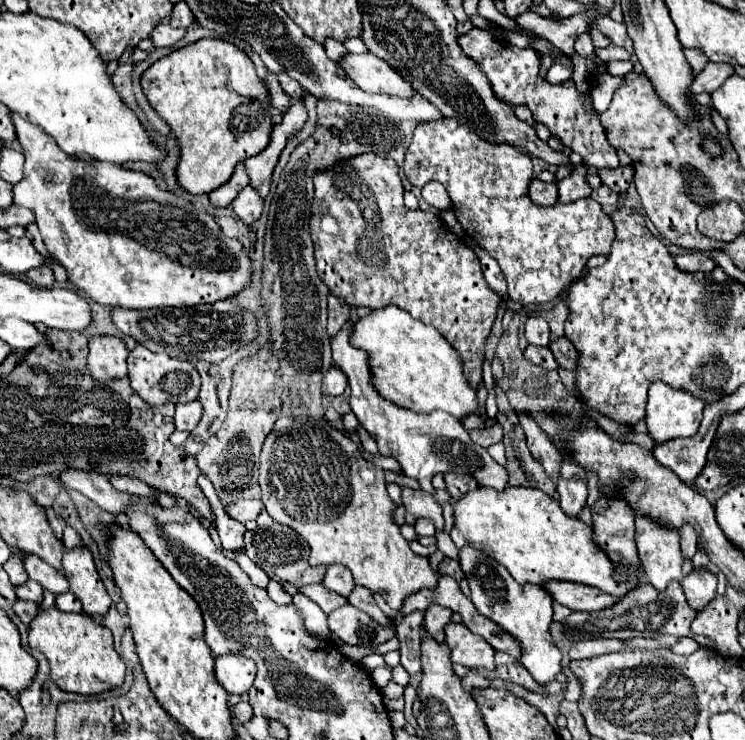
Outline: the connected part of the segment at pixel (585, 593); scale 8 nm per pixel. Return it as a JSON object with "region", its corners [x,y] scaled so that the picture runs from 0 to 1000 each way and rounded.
{"region":[[[729,788],[729,793],[742,812],[764,820],[766,826],[807,826],[828,812],[828,807],[780,788]]]}

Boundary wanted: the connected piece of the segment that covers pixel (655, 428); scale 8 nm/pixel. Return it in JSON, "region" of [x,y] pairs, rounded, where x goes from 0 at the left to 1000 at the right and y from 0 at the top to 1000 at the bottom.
{"region":[[[887,515],[877,518],[871,523],[871,539],[868,539],[868,558],[866,558],[866,574],[868,574],[868,588],[879,599],[895,599],[909,591],[928,591],[936,585],[941,561],[944,561],[946,545],[922,528],[909,528]]]}

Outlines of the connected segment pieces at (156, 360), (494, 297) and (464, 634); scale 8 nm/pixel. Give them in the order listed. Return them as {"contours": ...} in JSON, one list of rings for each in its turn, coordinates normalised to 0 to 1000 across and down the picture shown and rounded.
{"contours":[[[[184,466],[170,482],[170,496],[173,496],[176,523],[200,547],[216,547],[230,539],[235,539],[238,545],[251,545],[251,542],[262,542],[267,534],[267,520],[270,520],[267,504],[254,488],[240,488],[219,477],[203,477],[197,469]]],[[[487,207],[420,239],[423,269],[417,280],[417,323],[423,331],[426,372],[450,401],[463,404],[471,415],[490,412],[495,418],[530,412],[549,420],[554,431],[584,442],[597,461],[608,464],[621,491],[627,518],[640,528],[646,520],[648,464],[659,447],[670,399],[662,396],[646,369],[646,358],[635,336],[619,328],[603,307],[579,285],[549,285],[541,277],[541,250],[536,226],[528,215],[503,207]]],[[[603,842],[597,847],[597,869],[605,877],[605,893],[627,904],[664,904],[662,877],[643,858],[632,855],[621,842]]]]}

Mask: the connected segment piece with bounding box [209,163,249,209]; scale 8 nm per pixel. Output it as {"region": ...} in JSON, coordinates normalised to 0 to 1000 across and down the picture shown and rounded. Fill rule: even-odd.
{"region":[[[321,220],[321,223],[315,226],[313,239],[310,239],[302,250],[297,250],[297,253],[291,253],[289,258],[281,261],[281,272],[283,272],[286,280],[302,282],[302,280],[310,277],[310,272],[318,266],[318,261],[321,261],[326,253],[332,253],[332,250],[334,250],[334,239],[332,239],[332,234],[329,234],[326,220]]]}

